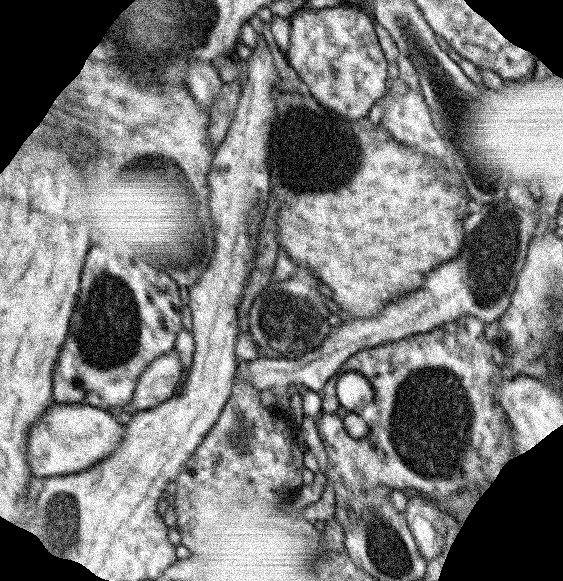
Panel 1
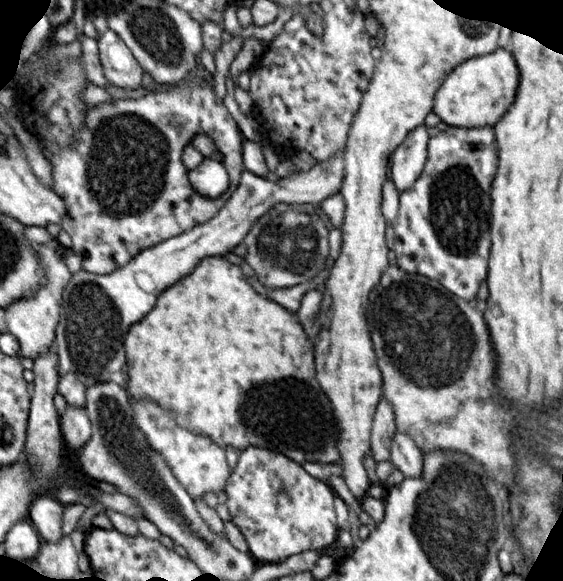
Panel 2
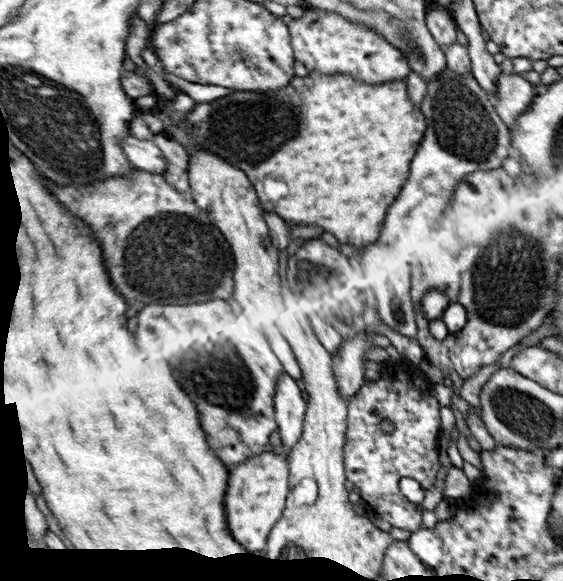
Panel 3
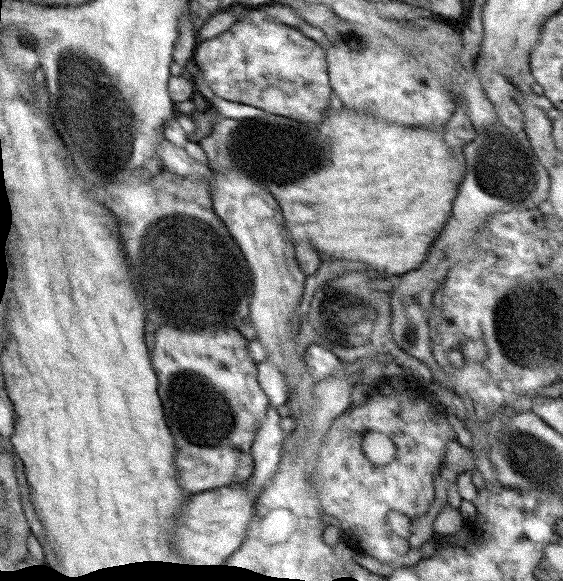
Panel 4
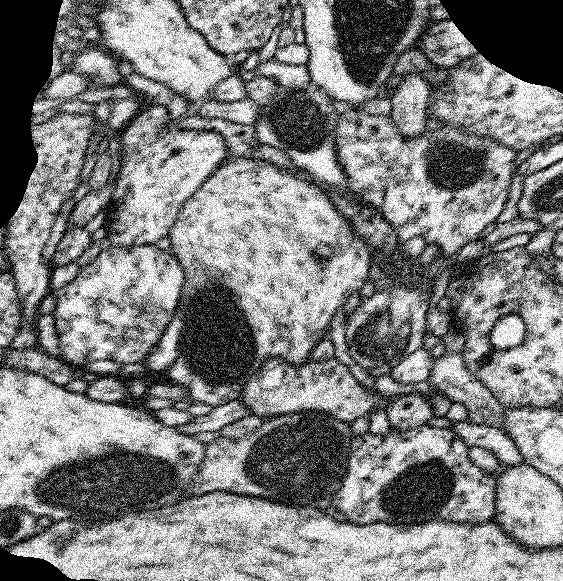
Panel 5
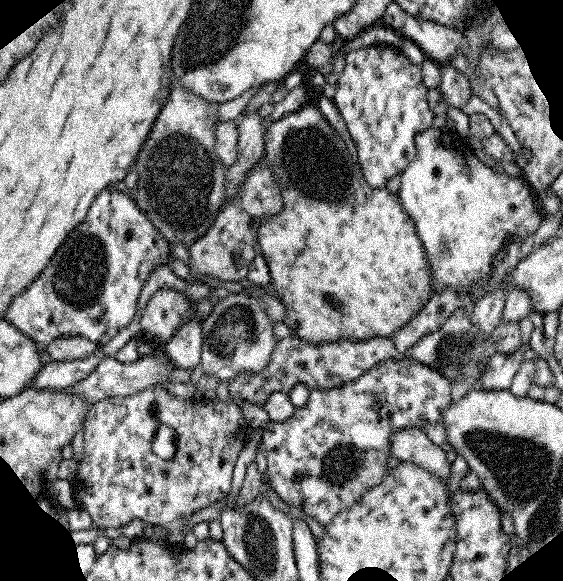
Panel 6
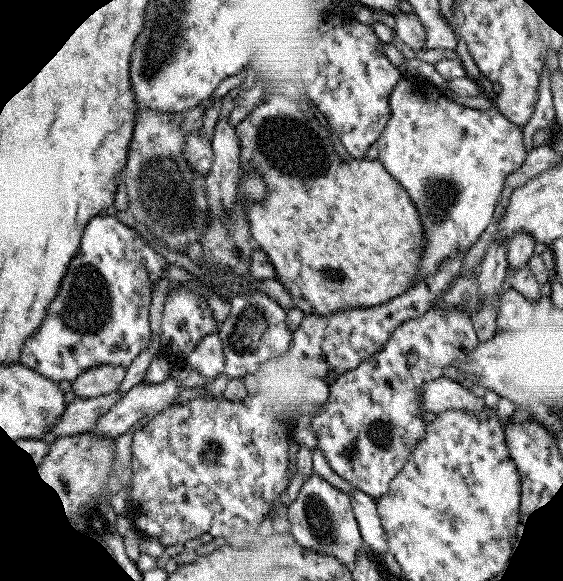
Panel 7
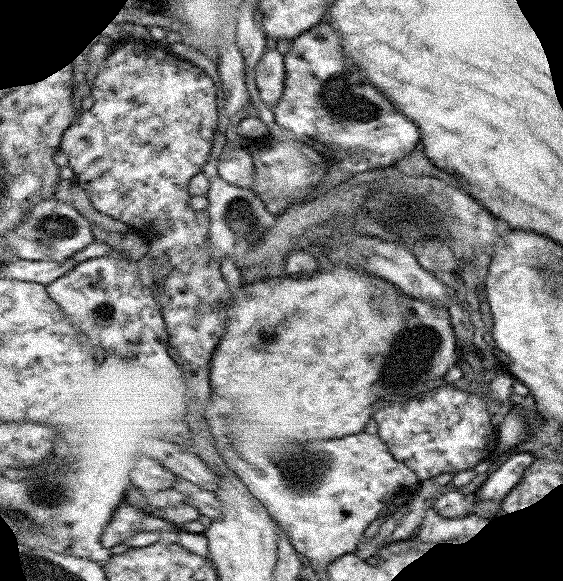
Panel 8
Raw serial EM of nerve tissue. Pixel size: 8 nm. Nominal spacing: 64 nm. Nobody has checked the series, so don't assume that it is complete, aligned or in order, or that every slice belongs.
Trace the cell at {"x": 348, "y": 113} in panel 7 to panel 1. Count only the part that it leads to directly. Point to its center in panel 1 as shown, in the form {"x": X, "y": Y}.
{"x": 337, "y": 54}

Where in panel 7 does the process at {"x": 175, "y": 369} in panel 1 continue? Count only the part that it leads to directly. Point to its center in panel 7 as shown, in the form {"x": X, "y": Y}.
{"x": 81, "y": 417}

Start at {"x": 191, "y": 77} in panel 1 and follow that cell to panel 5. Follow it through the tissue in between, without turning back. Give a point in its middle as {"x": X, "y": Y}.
{"x": 219, "y": 417}

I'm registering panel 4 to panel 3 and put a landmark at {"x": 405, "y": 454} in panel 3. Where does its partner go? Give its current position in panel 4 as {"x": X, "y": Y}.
{"x": 396, "y": 483}

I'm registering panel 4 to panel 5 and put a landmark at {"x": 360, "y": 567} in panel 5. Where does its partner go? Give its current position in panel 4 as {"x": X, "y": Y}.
{"x": 107, "y": 372}

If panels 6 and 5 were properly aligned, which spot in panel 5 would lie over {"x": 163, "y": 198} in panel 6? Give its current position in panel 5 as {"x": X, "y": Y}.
{"x": 318, "y": 465}

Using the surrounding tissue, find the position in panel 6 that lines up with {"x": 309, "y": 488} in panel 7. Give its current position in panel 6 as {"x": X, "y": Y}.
{"x": 253, "y": 500}

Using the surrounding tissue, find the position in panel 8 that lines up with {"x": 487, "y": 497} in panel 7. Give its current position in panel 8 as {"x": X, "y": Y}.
{"x": 2, "y": 381}

